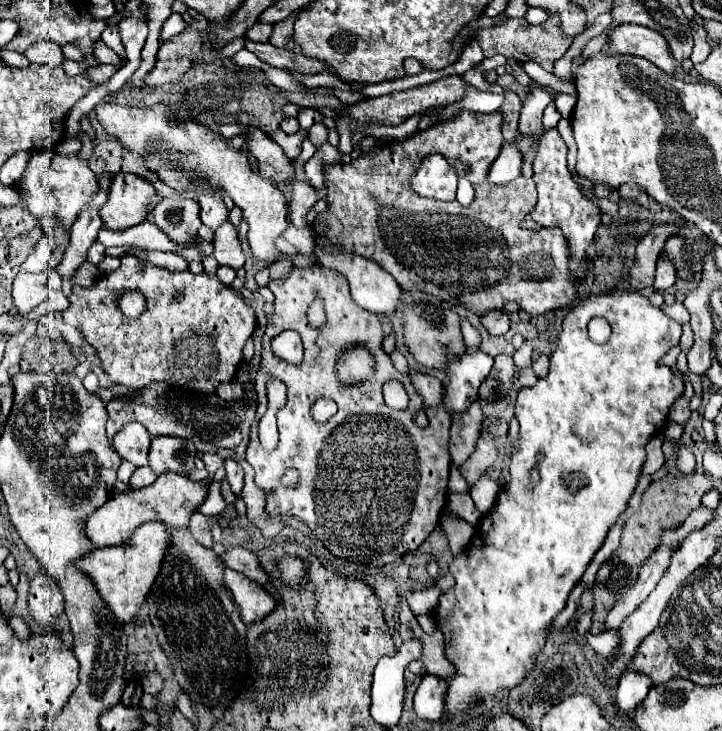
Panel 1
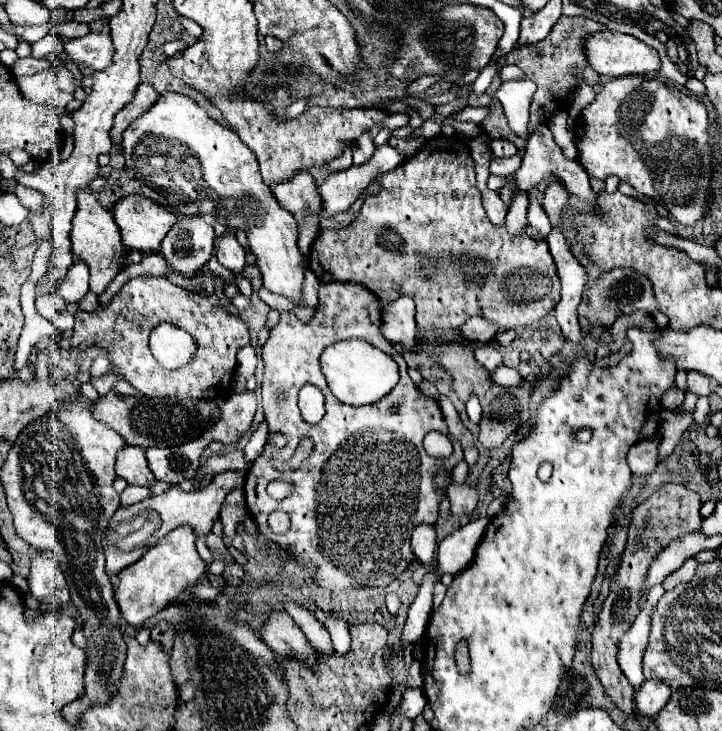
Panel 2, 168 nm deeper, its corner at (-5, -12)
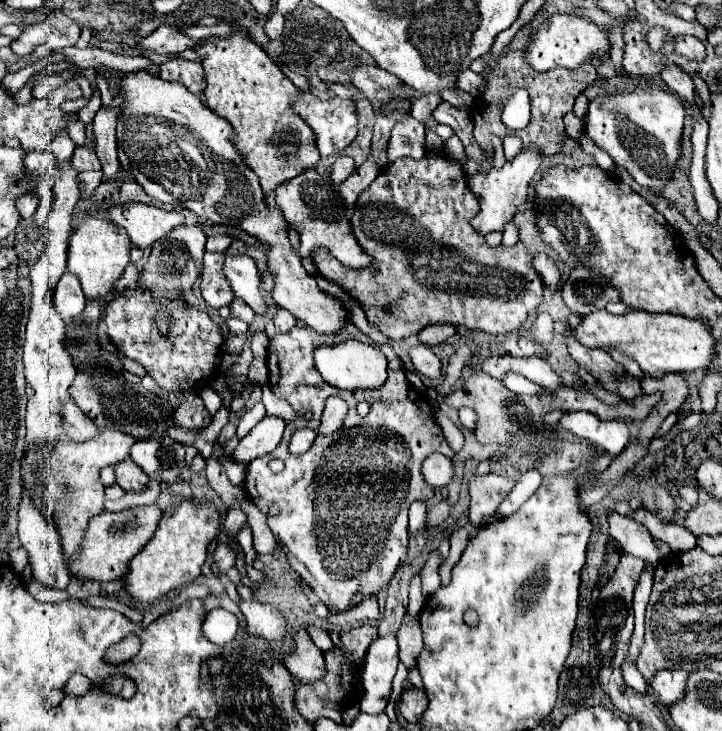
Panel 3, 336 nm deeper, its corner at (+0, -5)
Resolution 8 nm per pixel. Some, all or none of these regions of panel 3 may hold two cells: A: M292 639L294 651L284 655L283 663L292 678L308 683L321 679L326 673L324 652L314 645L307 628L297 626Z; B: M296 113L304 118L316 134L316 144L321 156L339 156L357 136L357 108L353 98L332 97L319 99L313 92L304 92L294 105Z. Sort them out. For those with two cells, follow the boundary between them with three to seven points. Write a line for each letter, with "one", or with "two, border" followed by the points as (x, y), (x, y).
A: one
B: one

